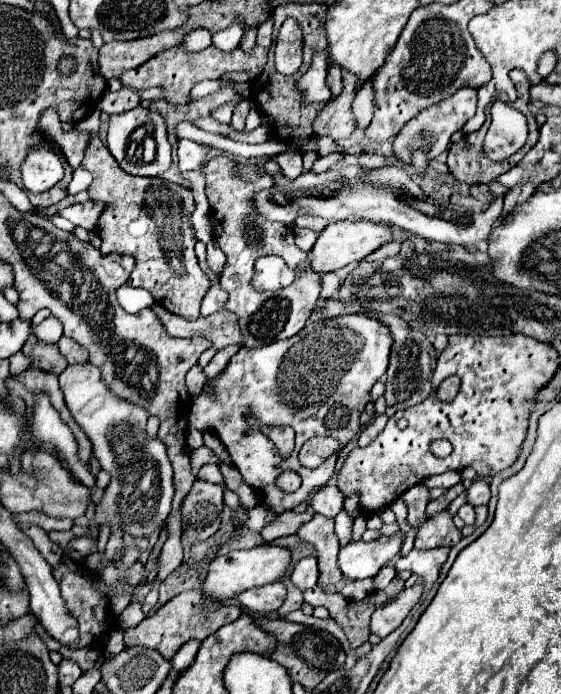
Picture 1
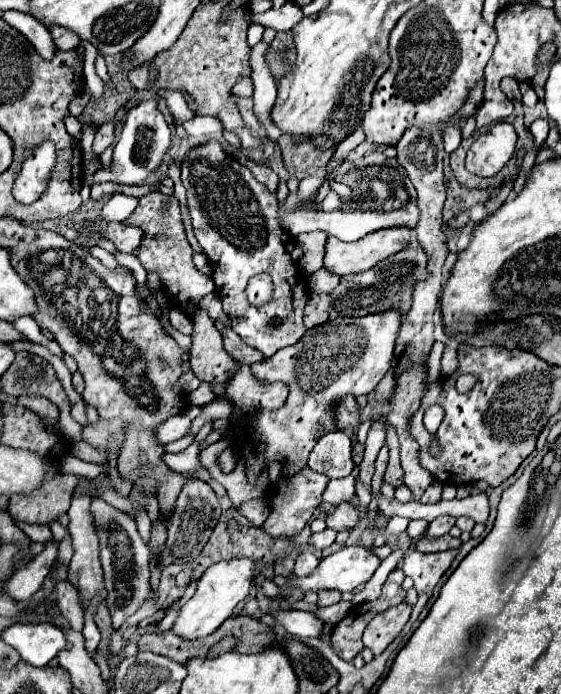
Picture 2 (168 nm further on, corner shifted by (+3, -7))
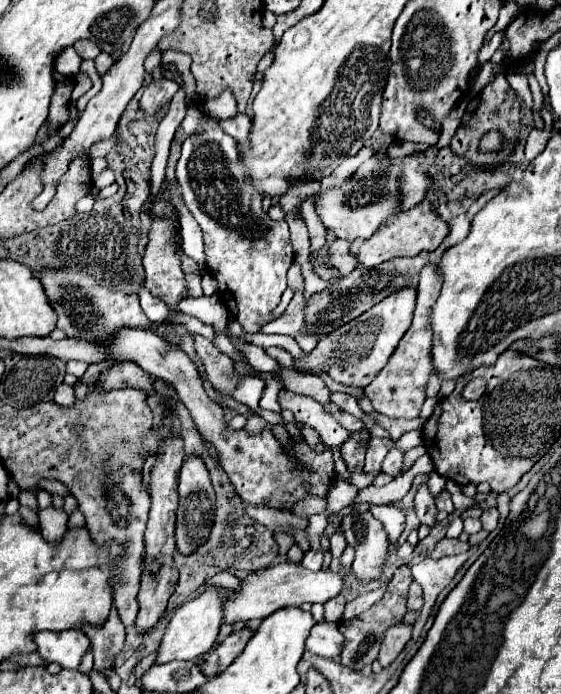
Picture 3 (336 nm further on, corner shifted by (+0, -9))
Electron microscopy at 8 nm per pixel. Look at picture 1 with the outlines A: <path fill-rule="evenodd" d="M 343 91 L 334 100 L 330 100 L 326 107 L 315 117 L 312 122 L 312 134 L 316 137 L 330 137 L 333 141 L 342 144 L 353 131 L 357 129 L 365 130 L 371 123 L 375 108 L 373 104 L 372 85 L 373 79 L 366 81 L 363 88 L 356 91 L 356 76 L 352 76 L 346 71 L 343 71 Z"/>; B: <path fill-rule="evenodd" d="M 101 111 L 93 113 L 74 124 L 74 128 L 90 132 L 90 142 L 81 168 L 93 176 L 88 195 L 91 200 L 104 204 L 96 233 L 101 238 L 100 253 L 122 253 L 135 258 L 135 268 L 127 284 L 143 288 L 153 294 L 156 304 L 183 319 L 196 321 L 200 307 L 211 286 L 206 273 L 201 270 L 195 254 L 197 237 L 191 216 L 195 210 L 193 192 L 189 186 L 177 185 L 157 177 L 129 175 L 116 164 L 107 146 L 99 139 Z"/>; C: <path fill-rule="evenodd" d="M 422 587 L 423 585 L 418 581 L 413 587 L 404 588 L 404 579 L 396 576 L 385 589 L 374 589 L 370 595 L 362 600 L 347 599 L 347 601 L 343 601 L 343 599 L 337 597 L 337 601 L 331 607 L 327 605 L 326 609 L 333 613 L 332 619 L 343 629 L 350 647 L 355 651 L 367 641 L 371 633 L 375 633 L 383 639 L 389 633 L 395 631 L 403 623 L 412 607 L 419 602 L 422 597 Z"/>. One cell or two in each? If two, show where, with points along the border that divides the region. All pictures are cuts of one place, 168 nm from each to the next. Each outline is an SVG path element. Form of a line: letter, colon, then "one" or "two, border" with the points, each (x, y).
A: two, border (357, 91), (350, 105), (355, 128)
B: one
C: two, border (403, 587), (393, 598), (383, 603), (371, 614), (369, 620), (370, 633)

